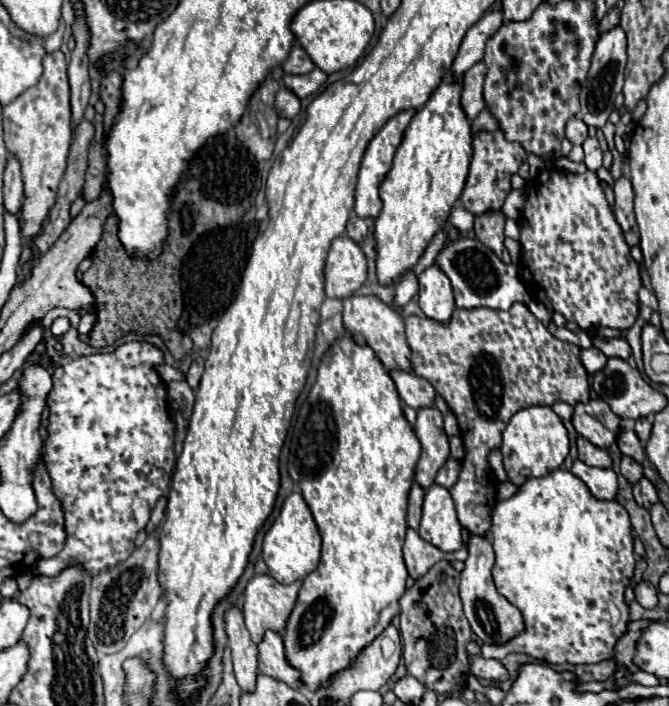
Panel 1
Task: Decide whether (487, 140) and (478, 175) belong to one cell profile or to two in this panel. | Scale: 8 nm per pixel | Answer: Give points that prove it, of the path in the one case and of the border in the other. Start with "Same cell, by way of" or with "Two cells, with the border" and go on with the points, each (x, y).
Same cell, by way of (477, 152)

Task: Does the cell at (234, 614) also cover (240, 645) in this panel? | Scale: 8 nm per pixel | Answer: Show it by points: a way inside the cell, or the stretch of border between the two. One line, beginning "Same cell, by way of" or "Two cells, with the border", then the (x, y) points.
Same cell, by way of (232, 630)

